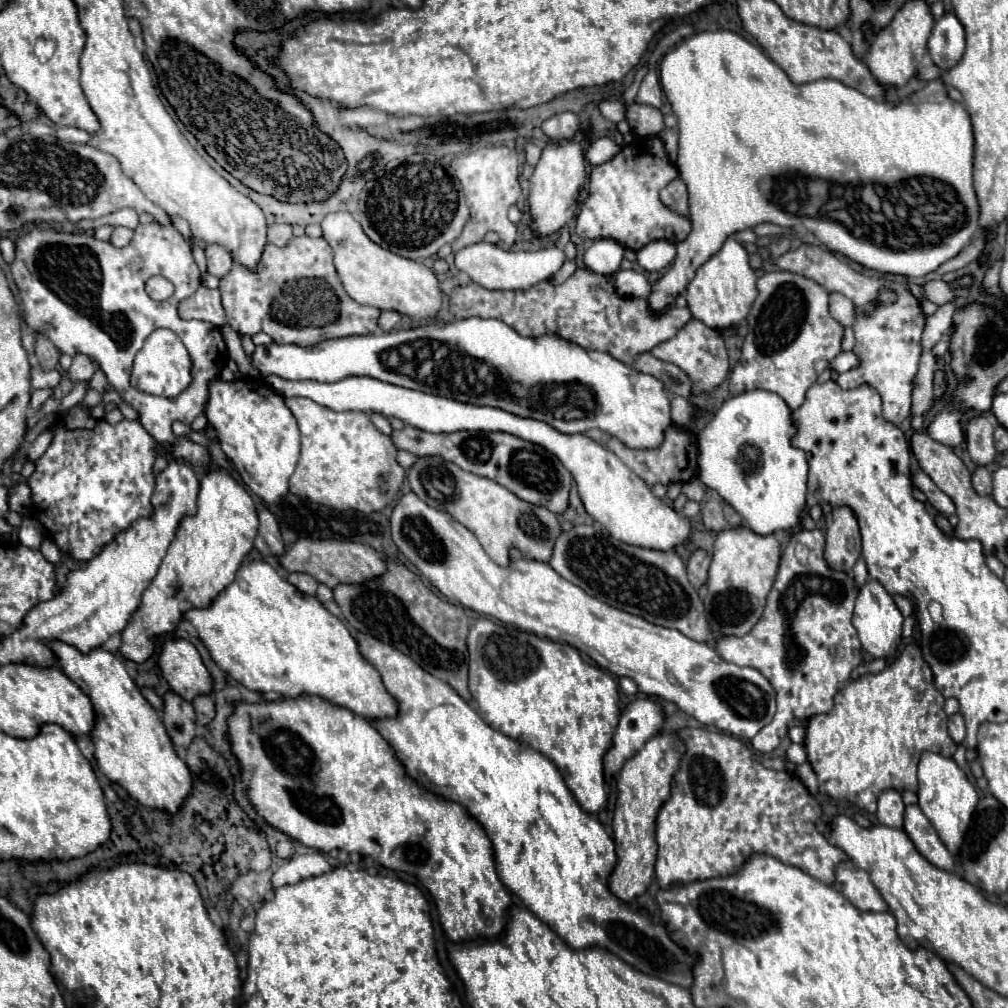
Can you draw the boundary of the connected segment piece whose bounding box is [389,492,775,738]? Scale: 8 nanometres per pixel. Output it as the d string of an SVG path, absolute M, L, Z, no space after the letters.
M407 492L397 500L389 522L391 522L391 538L395 546L411 564L419 568L419 572L425 578L429 578L429 582L447 600L457 600L459 604L475 610L477 614L497 618L505 624L513 624L541 638L549 638L553 642L567 642L575 646L579 652L593 658L601 668L609 670L611 674L633 678L639 686L639 692L675 702L685 714L697 718L705 726L715 726L739 738L753 738L763 726L767 726L773 720L775 690L769 684L769 680L755 668L741 668L737 664L721 660L721 656L715 652L713 646L691 640L679 630L655 626L639 616L611 608L605 602L599 602L597 598L589 596L573 582L561 578L549 564L523 558L523 554L519 554L519 550L515 548L511 548L509 566L495 564L485 554L473 532L469 532L463 524L451 518L451 514L427 506L413 492Z

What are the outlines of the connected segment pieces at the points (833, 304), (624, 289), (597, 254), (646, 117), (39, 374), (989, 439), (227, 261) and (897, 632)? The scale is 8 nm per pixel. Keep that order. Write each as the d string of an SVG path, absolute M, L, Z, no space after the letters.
M833 292L829 296L829 312L843 326L853 326L855 318L857 318L855 304L849 298L845 298L843 294L837 294L837 292Z
M621 270L615 274L615 288L621 296L643 298L651 292L651 284L647 278L635 270Z
M595 240L583 254L587 270L603 276L611 276L619 270L623 260L623 246L615 240Z
M631 102L627 106L625 118L635 136L657 136L665 128L663 114L657 108L647 106L647 104Z
M39 364L31 366L31 386L33 388L55 388L61 376L57 370L43 370Z
M977 416L967 424L965 436L967 436L967 450L971 454L971 460L985 466L993 462L995 458L995 446L993 446L993 422L985 416Z
M205 246L205 256L207 256L207 272L217 276L217 278L223 278L229 270L231 270L231 264L233 264L233 258L231 254L227 254L227 250L223 246Z
M867 580L859 588L855 600L855 614L853 614L853 626L859 634L863 648L875 658L891 658L901 642L901 624L903 624L903 614L895 606L893 596L881 586L881 582Z

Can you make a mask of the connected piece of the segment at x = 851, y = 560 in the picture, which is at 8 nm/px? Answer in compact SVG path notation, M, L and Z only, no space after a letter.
M833 508L827 514L827 536L825 536L825 562L839 572L851 572L857 558L861 556L861 536L857 518L851 508Z

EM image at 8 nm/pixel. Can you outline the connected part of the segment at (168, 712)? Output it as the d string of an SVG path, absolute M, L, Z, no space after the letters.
M167 692L163 696L163 716L161 716L165 730L175 746L187 748L195 738L195 710L191 702L179 698L175 692Z

